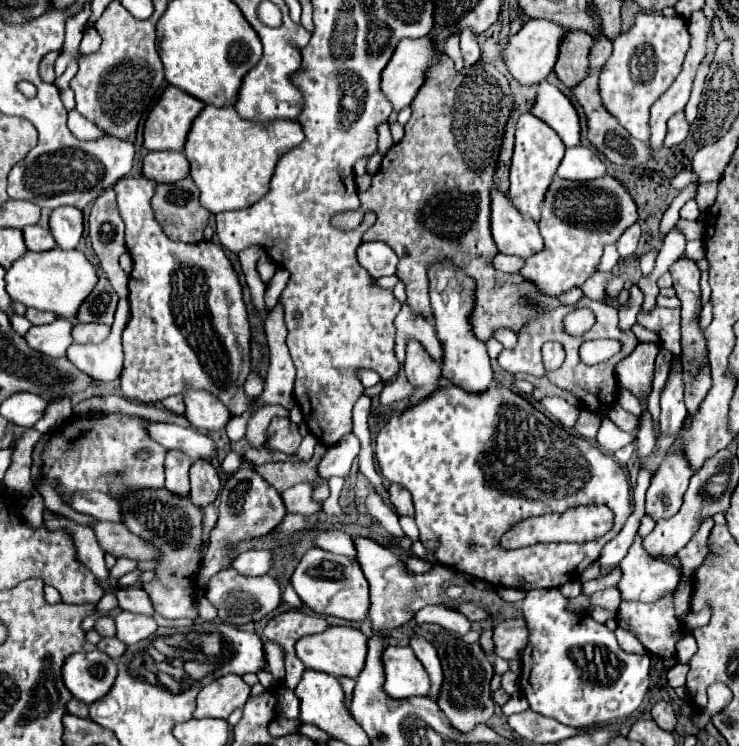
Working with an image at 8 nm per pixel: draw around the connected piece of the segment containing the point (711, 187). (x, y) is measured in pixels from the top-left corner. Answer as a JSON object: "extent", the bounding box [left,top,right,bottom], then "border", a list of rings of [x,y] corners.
{"extent":[697,182,717,210],"border":[[[707,182],[703,186],[699,186],[697,190],[697,204],[701,210],[707,210],[713,206],[713,200],[717,198],[717,182]]]}

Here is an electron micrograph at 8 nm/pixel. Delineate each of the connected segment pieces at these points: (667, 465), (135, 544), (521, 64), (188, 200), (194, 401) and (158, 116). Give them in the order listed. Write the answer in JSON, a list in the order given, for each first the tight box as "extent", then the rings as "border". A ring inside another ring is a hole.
[{"extent":[647,452,693,520],"border":[[[673,452],[665,456],[647,490],[647,514],[653,516],[653,520],[673,516],[683,502],[683,494],[689,486],[691,476],[693,470],[689,468],[683,452]]]},{"extent":[93,522,157,560],"border":[[[95,522],[93,524],[95,538],[103,552],[115,558],[133,558],[133,560],[153,560],[157,558],[157,548],[145,544],[139,536],[129,532],[123,522]]]},{"extent":[505,20,567,84],"border":[[[529,20],[513,36],[513,40],[509,40],[505,48],[505,62],[507,62],[511,76],[517,78],[521,84],[533,84],[533,82],[545,80],[557,62],[559,44],[563,42],[565,34],[567,34],[567,28],[563,28],[561,24],[547,22],[547,20]]]},{"extent":[151,178,211,242],"border":[[[191,178],[173,182],[173,184],[159,184],[155,190],[155,196],[151,200],[153,212],[157,216],[157,222],[165,228],[165,234],[173,240],[181,242],[201,242],[203,230],[209,224],[211,212],[207,212],[199,202],[199,188]]]},{"extent":[181,390,229,432],"border":[[[185,390],[181,396],[187,406],[185,418],[193,426],[205,428],[207,432],[217,432],[217,430],[225,428],[225,424],[229,422],[229,412],[227,412],[225,404],[221,400],[217,400],[217,396],[213,396],[211,392]]]},{"extent":[143,86,205,152],"border":[[[167,86],[163,96],[155,104],[155,108],[151,110],[149,118],[145,120],[145,128],[143,128],[145,148],[147,150],[167,150],[167,148],[171,148],[175,152],[183,152],[183,146],[187,142],[187,134],[191,130],[191,124],[203,108],[205,108],[205,104],[201,100],[185,94],[183,90],[179,90],[175,86]]]}]

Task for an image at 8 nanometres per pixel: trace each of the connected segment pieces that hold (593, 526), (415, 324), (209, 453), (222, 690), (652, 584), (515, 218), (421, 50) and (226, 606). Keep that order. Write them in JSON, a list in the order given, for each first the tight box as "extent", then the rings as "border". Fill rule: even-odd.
[{"extent":[501,506,613,549],"border":[[[603,506],[571,508],[565,514],[545,514],[545,516],[535,516],[515,524],[501,538],[501,546],[505,546],[505,549],[517,549],[537,544],[537,542],[589,542],[589,540],[595,540],[597,536],[603,536],[609,526],[613,526],[613,514]]]},{"extent":[394,304,441,363],"border":[[[403,304],[399,316],[395,318],[397,333],[395,338],[394,352],[400,363],[403,363],[406,356],[406,342],[409,338],[419,340],[429,356],[437,362],[441,362],[441,342],[437,340],[435,326],[431,320],[421,316],[419,312],[411,310],[409,304]]]},{"extent":[147,422,215,460],"border":[[[147,422],[149,436],[159,442],[161,446],[169,448],[181,448],[183,452],[189,452],[191,460],[207,458],[211,460],[215,454],[215,444],[207,434],[199,434],[193,428],[183,428],[169,422]]]},{"extent":[195,674,251,718],"border":[[[225,674],[201,688],[197,696],[195,718],[229,718],[237,708],[243,708],[251,688],[237,674]]]},{"extent":[619,536,681,600],"border":[[[635,536],[627,556],[619,564],[623,576],[619,580],[619,590],[623,600],[657,600],[681,580],[681,570],[663,560],[649,560],[641,548],[641,536]]]},{"extent":[491,188,543,258],"border":[[[493,188],[491,200],[491,232],[499,252],[503,254],[529,258],[543,248],[537,224],[517,214],[513,202],[497,188]]]},{"extent":[381,34,439,110],"border":[[[427,34],[417,40],[405,38],[397,44],[393,58],[389,60],[385,72],[381,74],[381,90],[385,92],[385,96],[389,96],[393,110],[403,110],[405,106],[409,106],[413,102],[413,98],[417,96],[419,88],[423,86],[423,82],[427,78],[429,68],[435,66],[437,60],[439,60],[439,50],[437,50],[437,36],[435,34]]]},{"extent":[205,568,283,626],"border":[[[233,568],[213,576],[213,580],[209,580],[209,588],[207,588],[205,596],[219,610],[219,618],[223,622],[229,622],[229,624],[235,624],[235,626],[241,626],[241,624],[247,624],[247,622],[257,622],[257,620],[265,618],[267,614],[271,614],[283,602],[281,586],[279,586],[275,576],[249,578],[249,576],[241,576]]]}]

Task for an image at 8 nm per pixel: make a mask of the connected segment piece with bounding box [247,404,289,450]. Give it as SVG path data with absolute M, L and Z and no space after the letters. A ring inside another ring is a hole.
M261 406L249 420L249 426L247 426L247 440L253 444L253 448L265 448L265 432L267 432L267 426L269 422L275 418L275 416L289 416L289 410L285 410L283 406Z

